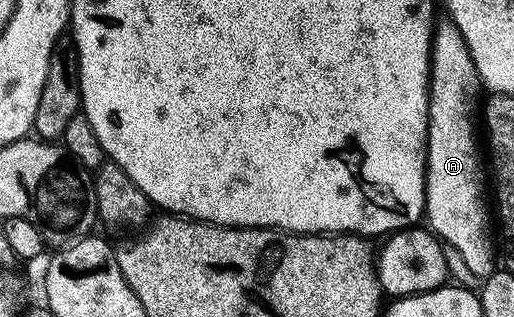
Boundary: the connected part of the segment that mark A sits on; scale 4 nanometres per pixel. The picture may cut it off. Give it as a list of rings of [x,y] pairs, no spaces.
[[[451,22],[437,23],[436,31],[432,33],[432,66],[429,69],[427,186],[424,216],[429,229],[447,247],[452,246],[460,254],[467,270],[478,280],[485,280],[496,271],[496,265],[488,236],[488,220],[478,172],[478,150],[474,138],[474,114],[476,112],[477,115],[480,106],[477,98],[479,92],[482,92],[480,75],[462,34]]]

